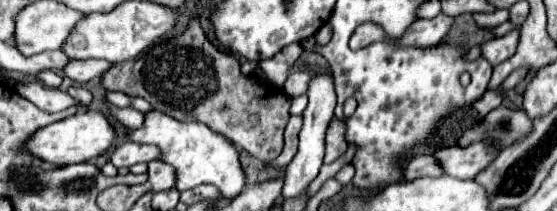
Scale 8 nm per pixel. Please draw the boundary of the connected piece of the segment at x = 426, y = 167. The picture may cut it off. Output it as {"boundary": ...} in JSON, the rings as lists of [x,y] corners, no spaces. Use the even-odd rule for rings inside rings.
{"boundary":[[[414,156],[410,158],[406,170],[404,170],[404,176],[406,180],[416,180],[416,178],[424,178],[424,176],[442,176],[444,174],[444,168],[440,168],[440,162],[434,158],[434,156]]]}

